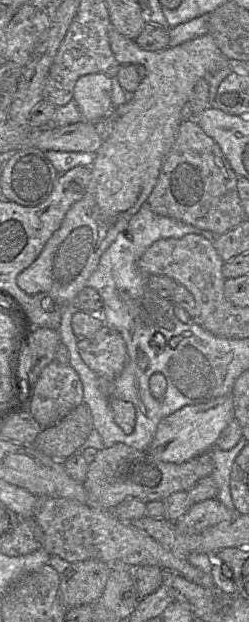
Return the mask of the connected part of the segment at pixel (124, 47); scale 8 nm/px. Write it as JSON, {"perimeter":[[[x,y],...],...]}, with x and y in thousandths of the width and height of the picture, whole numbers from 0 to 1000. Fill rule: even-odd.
{"perimeter":[[[442,35],[442,48],[438,48],[438,68],[446,74],[446,80],[466,93],[466,96],[482,103],[566,103],[582,108],[582,122],[566,129],[554,141],[542,148],[518,153],[514,162],[490,170],[474,170],[458,174],[458,203],[446,207],[430,222],[418,222],[406,236],[394,240],[382,249],[382,256],[361,267],[365,270],[365,289],[349,299],[345,310],[337,317],[297,326],[273,341],[265,342],[241,367],[217,373],[205,383],[189,387],[173,402],[165,404],[153,415],[100,434],[92,434],[64,449],[68,458],[84,466],[116,474],[145,474],[169,469],[189,469],[209,477],[217,486],[245,492],[293,490],[297,481],[309,474],[345,461],[349,450],[378,439],[386,431],[394,429],[402,415],[410,408],[434,400],[434,397],[458,389],[470,378],[506,370],[518,355],[526,350],[558,339],[562,333],[574,326],[582,326],[594,320],[594,315],[610,309],[614,302],[627,297],[651,264],[659,256],[683,244],[715,211],[723,198],[731,196],[727,178],[735,170],[751,166],[759,159],[759,153],[779,140],[779,137],[811,125],[835,130],[835,124],[880,111],[912,106],[920,103],[920,96],[896,88],[888,80],[867,72],[855,59],[843,55],[823,55],[803,59],[779,61],[771,64],[747,66],[723,72],[703,76],[675,76],[647,82],[590,82],[570,79],[542,64],[510,61],[470,51],[454,43],[446,43]]]}

